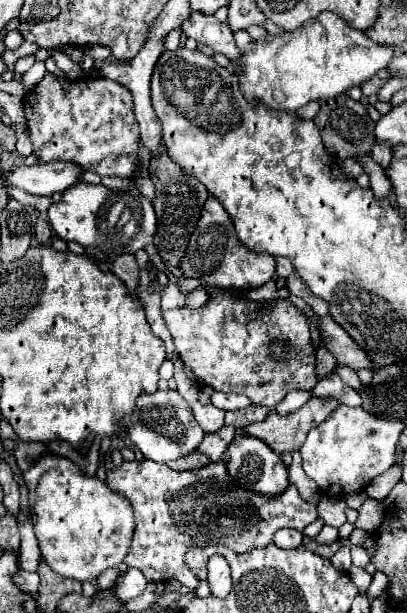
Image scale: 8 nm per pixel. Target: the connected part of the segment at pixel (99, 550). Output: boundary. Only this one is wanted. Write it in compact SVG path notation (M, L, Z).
M43 454L29 470L23 472L23 478L29 486L29 506L31 506L31 516L33 516L41 556L57 574L85 582L97 578L103 570L123 562L135 524L133 508L125 496L113 492L97 476L83 474L79 466L75 466L69 458L57 454Z

